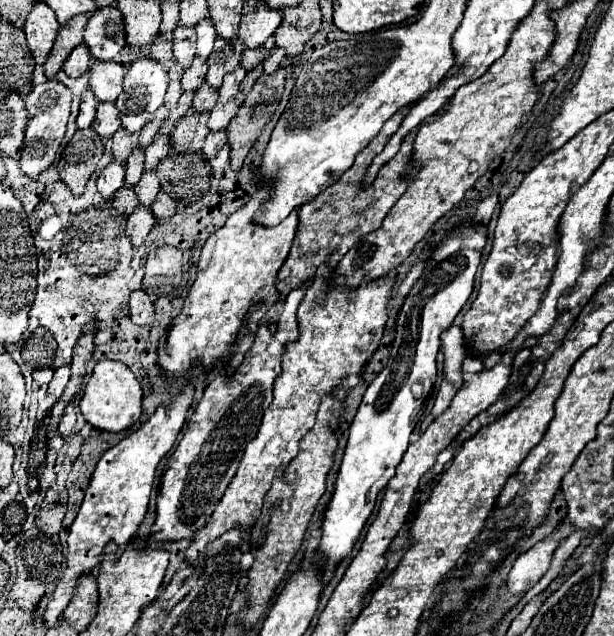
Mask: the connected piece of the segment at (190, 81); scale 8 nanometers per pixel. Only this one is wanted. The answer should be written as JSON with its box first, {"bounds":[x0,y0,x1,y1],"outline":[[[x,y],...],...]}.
{"bounds":[183,56,207,90],"outline":[[[195,56],[193,66],[189,66],[183,74],[183,90],[197,90],[203,84],[205,74],[207,74],[207,62]]]}

